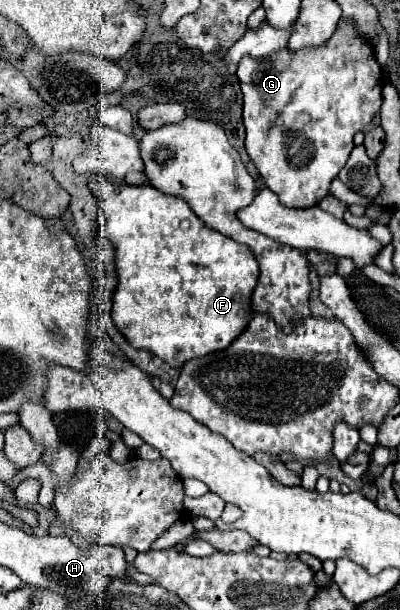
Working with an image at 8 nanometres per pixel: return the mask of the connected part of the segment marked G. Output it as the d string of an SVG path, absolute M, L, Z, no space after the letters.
M340 20L336 34L324 48L302 50L288 54L282 50L272 58L256 60L242 58L238 66L238 78L244 94L244 126L246 126L246 152L256 164L264 184L280 198L284 206L306 208L318 206L328 194L332 180L346 164L350 150L354 148L354 134L372 122L374 114L382 106L382 68L374 58L374 50L356 34L352 22Z

